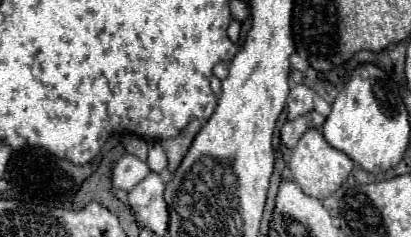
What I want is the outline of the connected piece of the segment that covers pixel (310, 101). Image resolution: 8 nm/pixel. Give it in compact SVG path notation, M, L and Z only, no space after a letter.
M296 85L288 95L288 119L296 119L314 109L316 93L306 85Z

